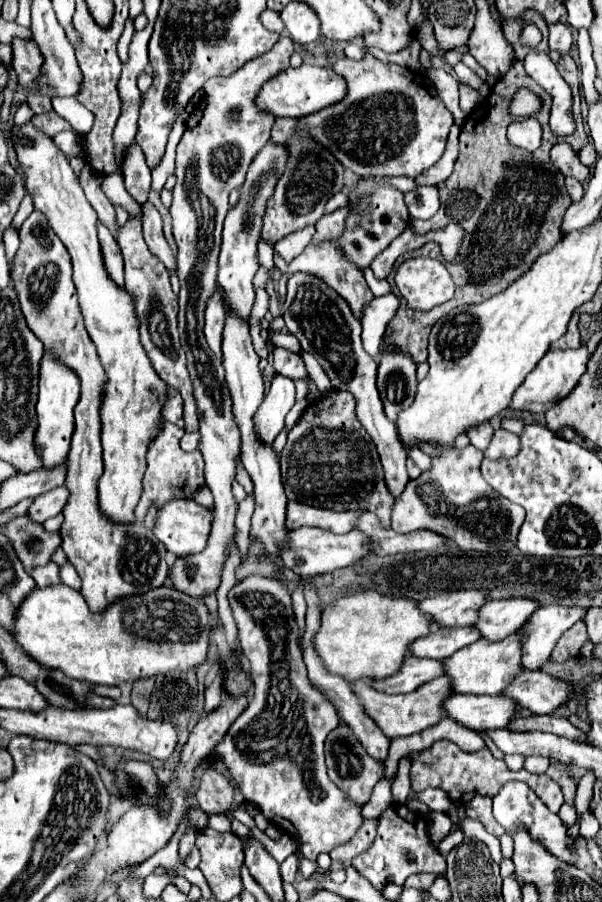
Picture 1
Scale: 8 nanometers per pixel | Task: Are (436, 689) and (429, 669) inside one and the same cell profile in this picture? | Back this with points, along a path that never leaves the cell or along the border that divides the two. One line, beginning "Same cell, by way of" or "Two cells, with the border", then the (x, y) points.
Two cells, with the border (371, 681), (371, 686), (379, 692), (406, 694), (414, 692), (419, 686), (426, 684), (428, 681), (446, 675)

